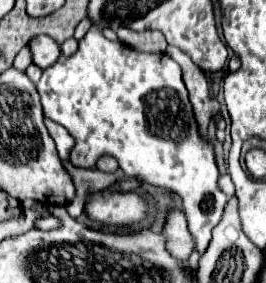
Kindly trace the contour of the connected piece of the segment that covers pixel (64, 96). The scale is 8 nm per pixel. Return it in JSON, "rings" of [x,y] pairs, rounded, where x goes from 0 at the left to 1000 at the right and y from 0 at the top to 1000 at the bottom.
{"rings":[[[346,92],[301,141],[286,191],[226,198],[165,247],[135,304],[165,410],[233,438],[286,495],[263,530],[278,587],[353,594],[376,551],[429,551],[481,629],[624,657],[684,693],[684,650],[639,650],[654,608],[714,608],[714,594],[774,580],[774,650],[744,629],[699,643],[707,813],[744,898],[774,890],[789,820],[827,784],[857,700],[812,650],[827,615],[805,530],[744,473],[677,240],[639,198],[534,191],[459,148],[414,148],[368,92]]]}

